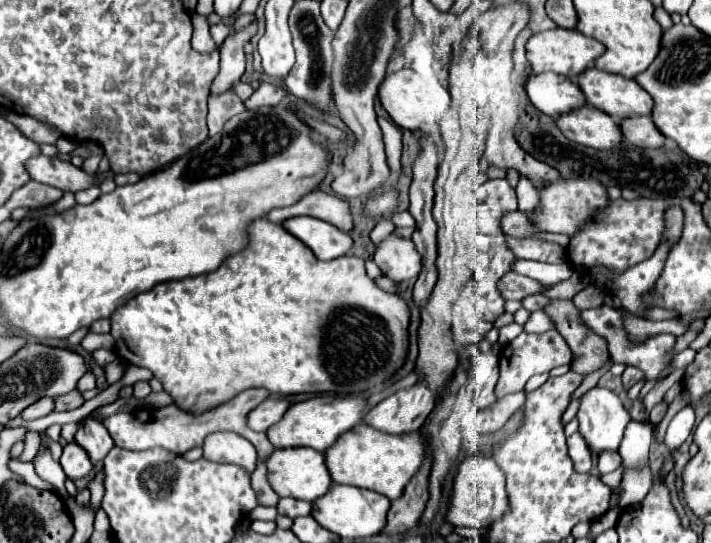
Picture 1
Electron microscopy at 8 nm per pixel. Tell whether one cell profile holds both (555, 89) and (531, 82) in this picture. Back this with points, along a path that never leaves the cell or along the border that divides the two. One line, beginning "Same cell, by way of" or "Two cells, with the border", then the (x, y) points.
Same cell, by way of (543, 90)

